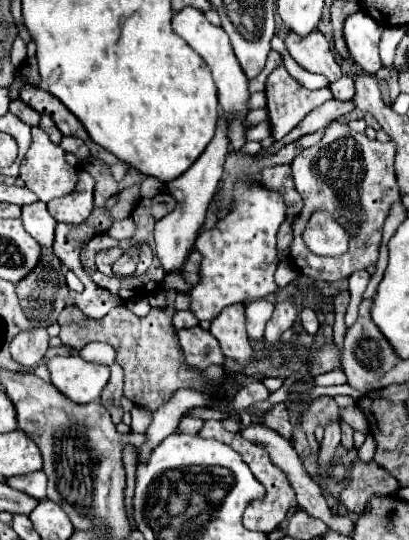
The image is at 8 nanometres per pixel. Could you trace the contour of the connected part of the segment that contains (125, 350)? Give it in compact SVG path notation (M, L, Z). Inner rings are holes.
M167 289L167 307L159 309L153 307L147 317L137 317L133 311L129 311L125 305L119 305L111 309L103 319L91 319L83 315L77 307L67 305L59 313L59 325L61 325L61 341L63 345L71 345L75 349L81 349L83 345L91 341L103 341L109 343L117 351L117 363L125 371L125 397L133 401L139 407L147 407L151 411L159 409L171 395L179 389L197 389L213 393L211 407L223 409L227 403L235 399L227 393L227 383L231 381L229 375L221 365L211 365L207 369L195 369L187 365L183 349L179 347L177 329L173 327L173 315L175 315L175 289Z

